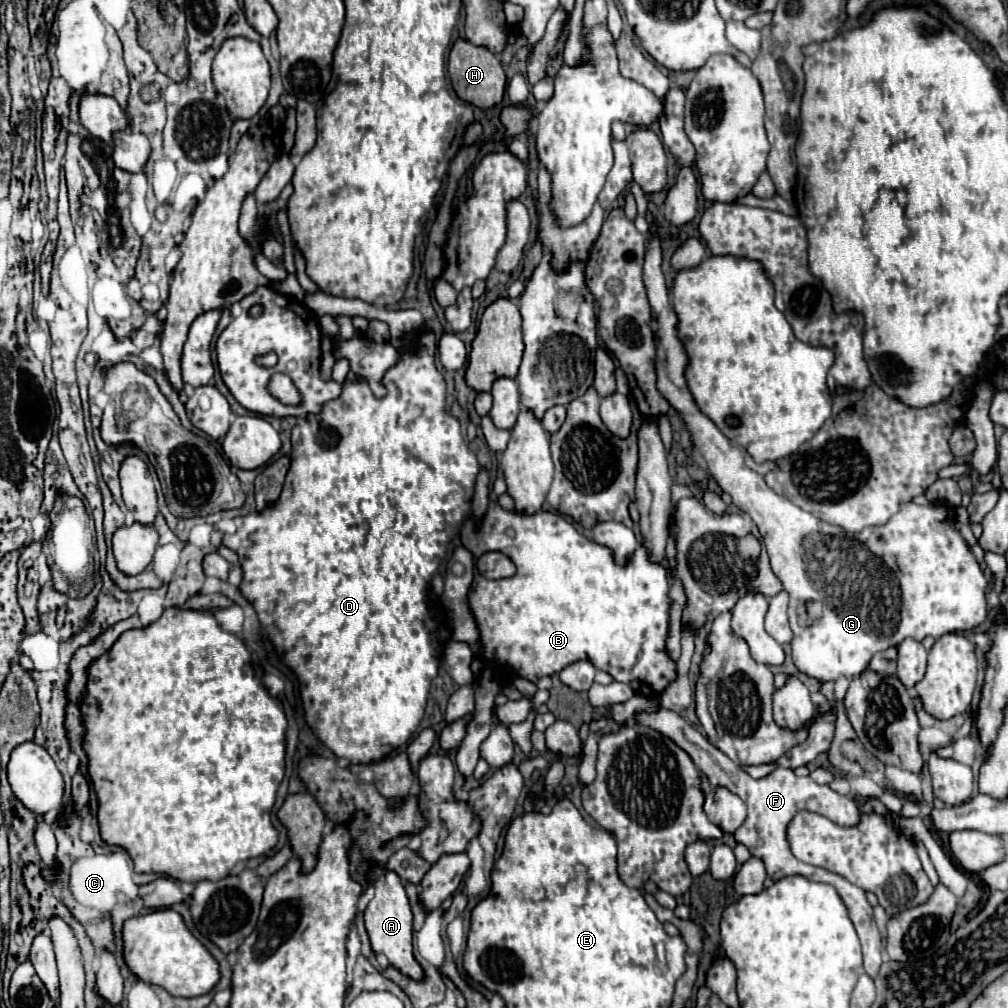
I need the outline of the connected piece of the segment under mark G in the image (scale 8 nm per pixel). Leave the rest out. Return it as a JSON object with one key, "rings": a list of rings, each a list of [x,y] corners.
{"rings":[[[650,227],[652,241],[646,251],[644,263],[644,281],[648,289],[650,307],[658,317],[658,351],[656,351],[656,373],[658,373],[658,389],[668,399],[668,403],[682,413],[682,419],[692,433],[694,447],[704,455],[710,473],[718,481],[724,493],[728,493],[736,507],[752,517],[756,527],[760,529],[762,541],[768,549],[772,571],[782,581],[784,591],[790,593],[790,627],[792,627],[792,661],[798,671],[814,677],[818,681],[836,681],[840,677],[854,679],[858,677],[870,663],[872,655],[884,651],[888,647],[900,645],[906,637],[922,641],[926,635],[940,637],[952,631],[970,631],[984,623],[988,615],[986,605],[986,587],[988,581],[976,563],[966,541],[954,531],[954,511],[946,505],[922,507],[916,503],[904,503],[902,509],[880,527],[866,527],[860,533],[846,533],[842,527],[830,525],[826,521],[818,521],[812,513],[796,507],[784,495],[774,493],[762,475],[754,473],[744,465],[742,449],[732,447],[730,441],[720,433],[720,429],[696,407],[684,371],[688,365],[688,355],[676,335],[676,313],[670,309],[668,289],[664,283],[664,275],[660,271],[662,251],[656,227]]]}

